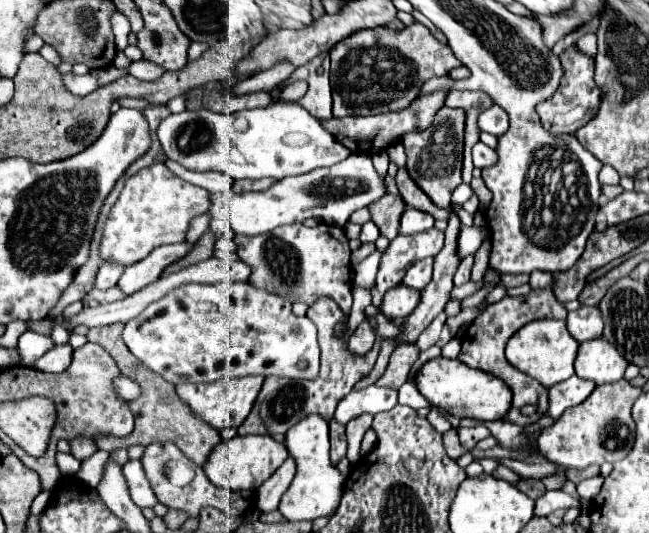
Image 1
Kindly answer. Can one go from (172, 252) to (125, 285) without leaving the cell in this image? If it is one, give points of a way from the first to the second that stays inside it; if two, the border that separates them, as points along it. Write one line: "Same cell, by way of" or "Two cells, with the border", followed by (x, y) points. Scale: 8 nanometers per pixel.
Same cell, by way of (146, 267)

